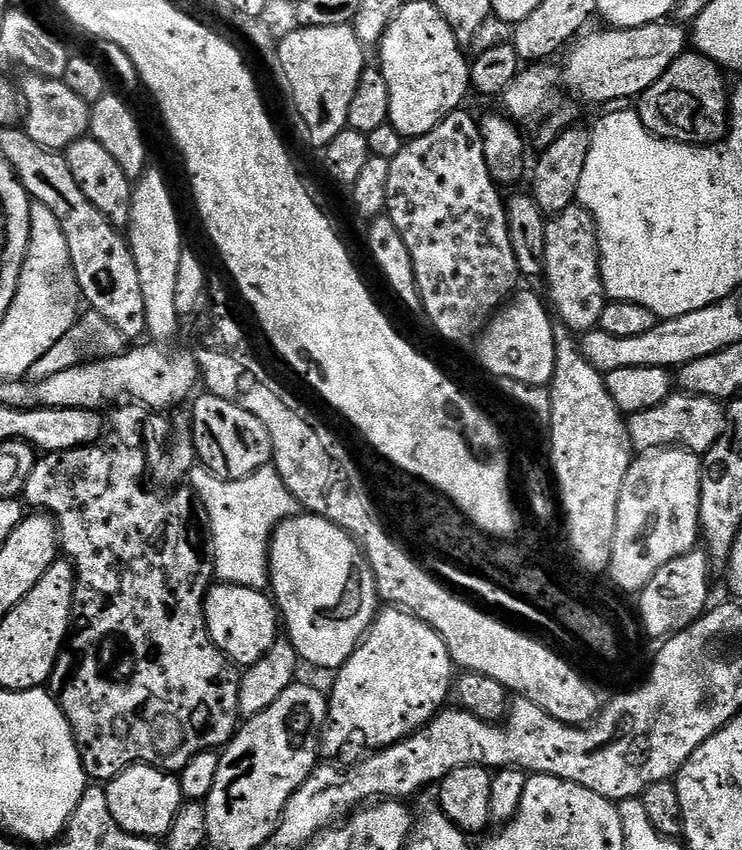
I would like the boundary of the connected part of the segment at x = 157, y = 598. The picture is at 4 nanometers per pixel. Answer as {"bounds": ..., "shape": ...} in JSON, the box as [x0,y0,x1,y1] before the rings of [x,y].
{"bounds":[22,402,242,782],"shape":[[[128,402],[120,410],[121,412],[116,416],[116,429],[113,432],[111,429],[99,442],[89,444],[86,448],[41,455],[37,459],[34,470],[30,472],[30,478],[22,493],[29,509],[54,514],[63,555],[76,565],[76,593],[72,607],[72,623],[75,631],[84,632],[85,640],[80,644],[80,652],[72,656],[72,665],[68,668],[68,677],[60,684],[58,699],[60,709],[63,710],[64,717],[68,719],[68,725],[76,739],[80,757],[84,760],[84,771],[96,782],[110,781],[119,772],[125,772],[134,764],[150,764],[164,769],[165,772],[178,774],[198,754],[223,749],[236,735],[238,725],[242,720],[240,715],[241,673],[237,665],[224,656],[222,650],[218,650],[218,646],[210,638],[204,621],[204,599],[208,589],[214,583],[214,564],[209,557],[208,560],[204,557],[204,552],[200,549],[202,524],[201,521],[200,524],[196,521],[197,505],[194,503],[194,493],[188,486],[170,493],[169,496],[163,496],[162,493],[152,489],[152,468],[148,465],[148,455],[159,444],[169,443],[168,428],[162,421],[155,420],[152,417],[155,415],[143,404]]]}

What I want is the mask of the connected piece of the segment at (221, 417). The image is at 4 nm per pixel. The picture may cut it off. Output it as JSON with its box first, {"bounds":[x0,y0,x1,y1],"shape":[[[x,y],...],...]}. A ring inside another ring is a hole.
{"bounds":[191,394,272,480],"shape":[[[200,394],[191,401],[192,407],[192,444],[196,448],[197,461],[227,480],[246,478],[259,468],[272,463],[272,443],[270,434],[250,410],[242,410],[242,406],[234,406],[234,402],[226,402],[226,398],[218,398]]]}

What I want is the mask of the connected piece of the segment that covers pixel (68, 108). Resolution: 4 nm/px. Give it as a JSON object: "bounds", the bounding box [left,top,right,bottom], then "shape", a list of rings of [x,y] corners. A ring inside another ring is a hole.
{"bounds":[18,74,92,153],"shape":[[[33,74],[24,77],[26,77],[25,80],[21,79],[18,87],[24,102],[26,130],[30,134],[30,138],[34,138],[34,142],[38,142],[38,146],[51,152],[63,153],[74,142],[78,142],[83,136],[89,135],[92,127],[92,109],[82,98],[78,98],[78,94],[74,94],[74,90],[70,90],[70,86],[64,84],[63,79],[52,79]]]}

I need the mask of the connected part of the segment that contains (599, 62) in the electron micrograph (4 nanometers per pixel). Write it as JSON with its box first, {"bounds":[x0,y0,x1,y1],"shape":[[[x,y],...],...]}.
{"bounds":[560,22,689,104],"shape":[[[661,22],[637,28],[604,30],[608,32],[589,31],[583,38],[577,39],[563,57],[560,80],[570,91],[581,92],[596,104],[628,100],[631,96],[639,98],[689,47],[689,33],[679,27],[683,28],[676,22]]]}

